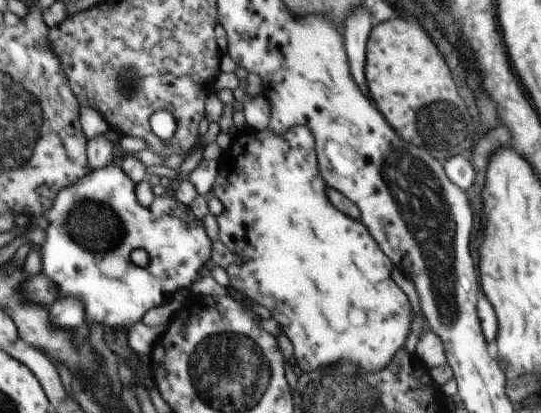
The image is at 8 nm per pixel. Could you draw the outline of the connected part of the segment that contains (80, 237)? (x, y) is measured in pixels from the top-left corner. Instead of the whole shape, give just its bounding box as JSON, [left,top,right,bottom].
[44,165,213,329]

